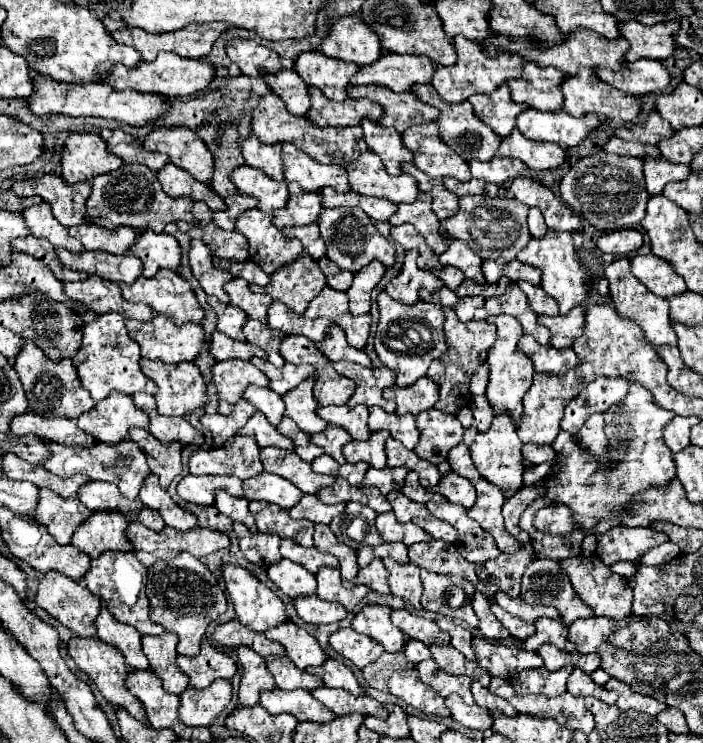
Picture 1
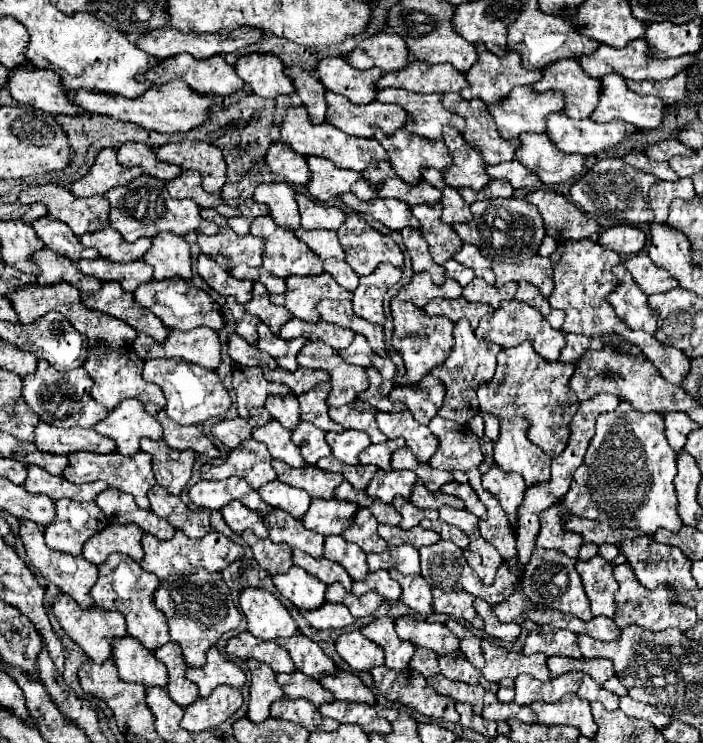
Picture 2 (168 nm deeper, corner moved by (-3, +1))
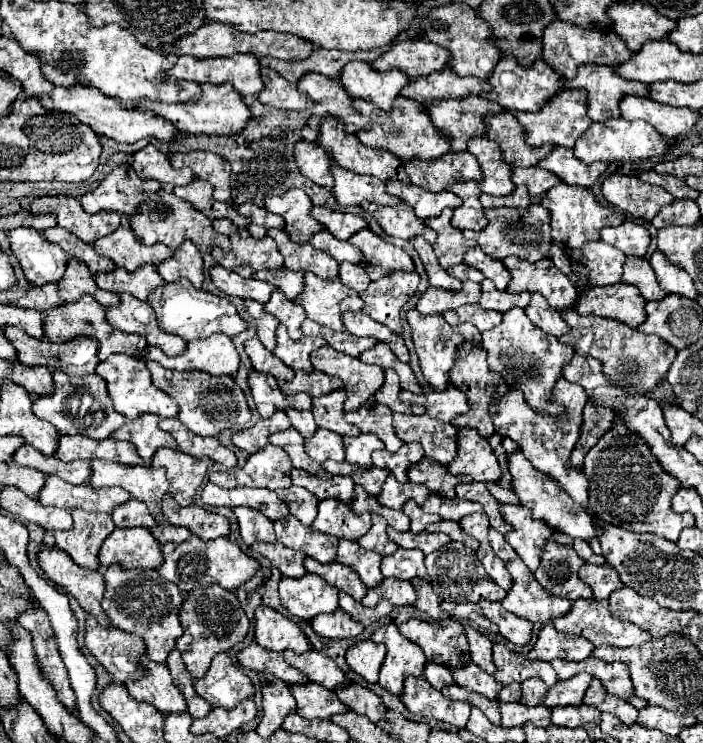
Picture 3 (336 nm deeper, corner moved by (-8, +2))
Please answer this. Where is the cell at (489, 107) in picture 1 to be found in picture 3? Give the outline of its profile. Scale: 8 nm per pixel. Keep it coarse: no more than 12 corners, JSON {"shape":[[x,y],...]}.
{"shape":[[562,90],[516,114],[530,146],[572,148],[592,124],[588,94]]}

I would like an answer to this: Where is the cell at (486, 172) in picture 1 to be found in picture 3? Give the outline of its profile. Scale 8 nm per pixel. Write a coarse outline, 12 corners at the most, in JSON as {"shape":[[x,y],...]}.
{"shape":[[540,166],[516,168],[512,180],[540,196],[560,184],[556,174]]}

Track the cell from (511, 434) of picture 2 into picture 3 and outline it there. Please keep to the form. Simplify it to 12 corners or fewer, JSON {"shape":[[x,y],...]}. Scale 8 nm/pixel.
{"shape":[[524,454],[508,460],[512,488],[532,518],[590,540],[592,516]]}

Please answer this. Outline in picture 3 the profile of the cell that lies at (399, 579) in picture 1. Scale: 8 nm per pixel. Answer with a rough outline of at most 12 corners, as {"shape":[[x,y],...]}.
{"shape":[[414,580],[416,608],[442,618],[442,600],[424,580]]}

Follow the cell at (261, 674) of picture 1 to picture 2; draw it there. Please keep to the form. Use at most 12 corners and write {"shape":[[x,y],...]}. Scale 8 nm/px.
{"shape":[[247,659],[251,697],[247,717],[261,723],[273,701],[283,697],[267,663]]}

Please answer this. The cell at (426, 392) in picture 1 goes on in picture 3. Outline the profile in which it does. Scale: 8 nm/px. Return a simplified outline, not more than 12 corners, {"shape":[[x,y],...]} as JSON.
{"shape":[[456,386],[426,394],[428,416],[442,422],[468,412]]}

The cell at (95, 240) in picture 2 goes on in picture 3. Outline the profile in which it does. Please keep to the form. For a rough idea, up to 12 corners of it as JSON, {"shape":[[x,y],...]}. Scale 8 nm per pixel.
{"shape":[[120,226],[92,246],[118,268],[134,272],[174,254],[164,244],[140,244]]}

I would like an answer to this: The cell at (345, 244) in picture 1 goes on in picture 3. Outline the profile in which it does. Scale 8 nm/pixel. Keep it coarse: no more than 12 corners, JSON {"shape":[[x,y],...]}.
{"shape":[[370,228],[350,238],[364,254],[360,264],[372,280],[402,270],[412,258]]}

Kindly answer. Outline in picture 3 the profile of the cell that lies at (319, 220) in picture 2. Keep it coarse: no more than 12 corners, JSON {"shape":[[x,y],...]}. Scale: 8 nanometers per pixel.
{"shape":[[312,208],[312,216],[338,240],[368,226],[358,214]]}

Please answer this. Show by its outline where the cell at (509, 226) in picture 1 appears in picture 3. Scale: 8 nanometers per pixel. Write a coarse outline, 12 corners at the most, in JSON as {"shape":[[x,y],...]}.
{"shape":[[486,210],[484,230],[464,232],[502,260],[540,262],[552,246],[550,214]]}

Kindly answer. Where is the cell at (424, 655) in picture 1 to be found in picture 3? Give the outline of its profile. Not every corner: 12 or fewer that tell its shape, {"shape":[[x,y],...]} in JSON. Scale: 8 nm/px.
{"shape":[[426,664],[424,676],[436,688],[456,684],[446,666]]}

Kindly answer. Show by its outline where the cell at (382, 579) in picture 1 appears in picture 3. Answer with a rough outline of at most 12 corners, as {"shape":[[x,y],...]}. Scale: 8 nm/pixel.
{"shape":[[386,578],[368,590],[362,604],[382,598],[394,606],[412,606],[416,590],[410,582]]}

